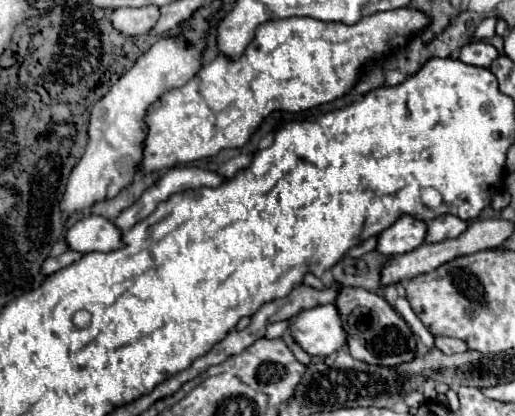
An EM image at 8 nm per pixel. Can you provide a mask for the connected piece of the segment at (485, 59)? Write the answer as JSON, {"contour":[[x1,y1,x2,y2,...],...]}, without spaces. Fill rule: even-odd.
{"contour":[[472,41,466,45,466,63,476,67,490,67,492,59,498,55,498,51,488,45,486,41]]}

